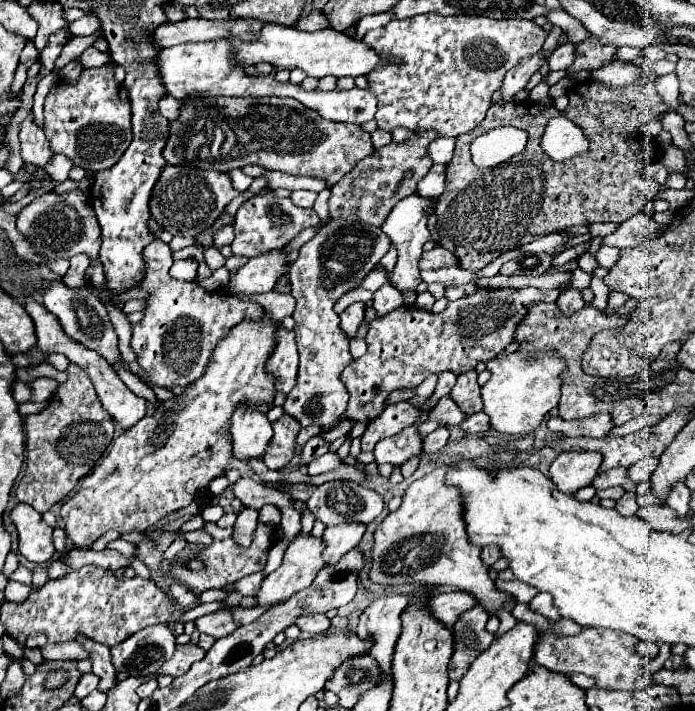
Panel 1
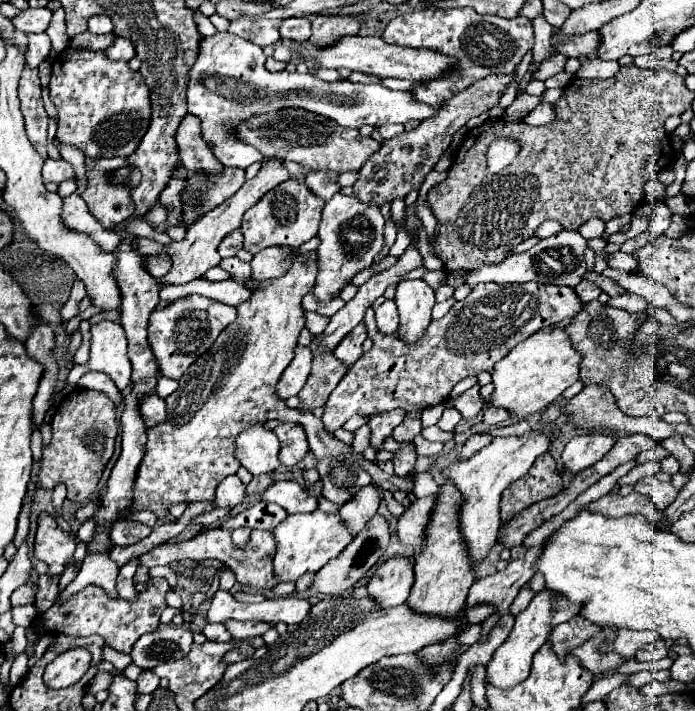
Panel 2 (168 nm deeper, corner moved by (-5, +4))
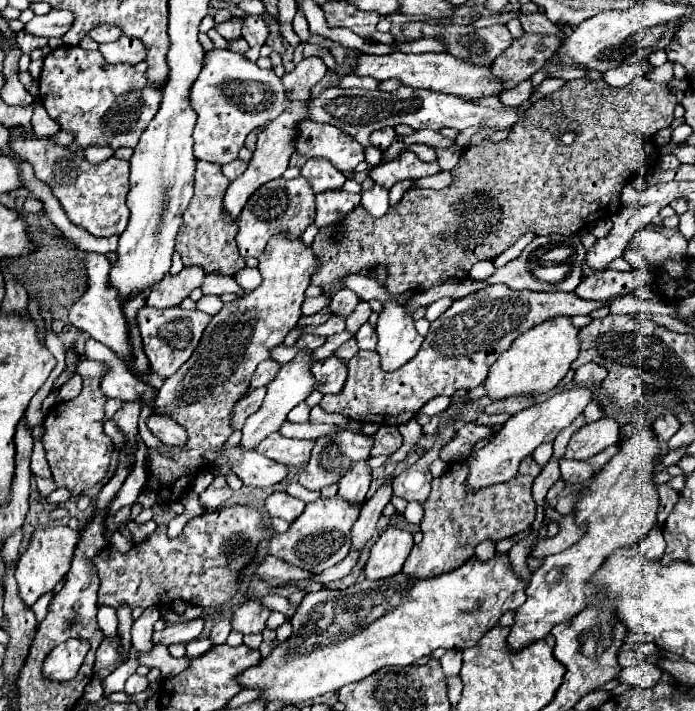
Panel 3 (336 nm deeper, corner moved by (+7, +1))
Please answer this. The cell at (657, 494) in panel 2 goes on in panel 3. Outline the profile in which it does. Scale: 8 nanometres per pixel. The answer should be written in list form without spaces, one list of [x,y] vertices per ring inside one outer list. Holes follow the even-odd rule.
[[[661,484],[657,487],[659,487],[658,494],[660,504],[658,520],[660,520],[660,522],[664,522],[664,520],[668,518],[668,514],[670,514],[670,510],[672,510],[672,506],[674,506],[676,498],[678,498],[678,492],[676,492],[676,490],[672,490],[672,488],[670,488],[670,486],[666,486],[666,484]]]

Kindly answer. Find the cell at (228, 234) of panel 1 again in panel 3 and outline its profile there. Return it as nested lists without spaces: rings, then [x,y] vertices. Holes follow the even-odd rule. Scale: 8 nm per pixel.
[[[196,162],[194,172],[194,196],[182,216],[182,226],[176,236],[176,250],[182,254],[182,262],[198,264],[204,272],[220,272],[220,274],[236,274],[244,268],[244,258],[236,248],[236,230],[238,224],[224,216],[222,198],[228,188],[228,180],[224,178],[220,166],[208,162]]]

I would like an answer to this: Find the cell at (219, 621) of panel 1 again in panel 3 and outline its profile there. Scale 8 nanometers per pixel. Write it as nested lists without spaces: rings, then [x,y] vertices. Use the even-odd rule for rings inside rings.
[[[244,602],[236,612],[234,612],[234,616],[232,616],[232,630],[236,630],[236,632],[240,632],[240,634],[260,634],[266,626],[264,626],[264,622],[268,620],[268,616],[270,616],[270,610],[268,608],[264,608],[264,606],[260,606],[258,602]]]

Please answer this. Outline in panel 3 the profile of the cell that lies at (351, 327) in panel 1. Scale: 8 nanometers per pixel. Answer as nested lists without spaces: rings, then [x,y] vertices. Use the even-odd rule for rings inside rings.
[[[328,356],[326,360],[320,360],[312,366],[312,372],[316,376],[314,382],[314,390],[322,392],[322,394],[336,394],[340,392],[340,388],[346,382],[346,362],[338,356]]]

